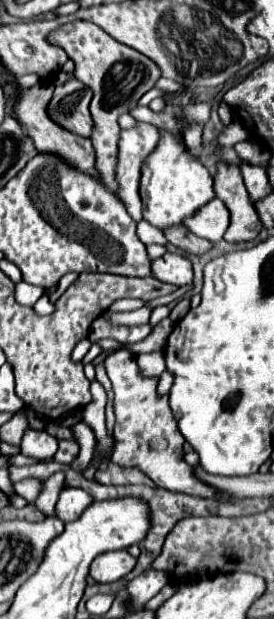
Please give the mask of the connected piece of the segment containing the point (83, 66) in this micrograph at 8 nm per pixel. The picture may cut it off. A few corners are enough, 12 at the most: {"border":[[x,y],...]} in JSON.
{"border":[[96,24],[62,48],[94,92],[98,174],[118,192],[118,118],[160,78],[158,66]]}

